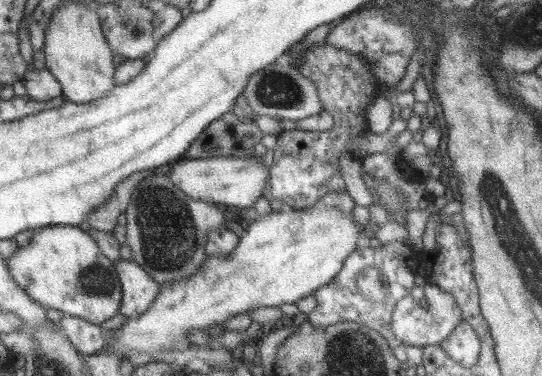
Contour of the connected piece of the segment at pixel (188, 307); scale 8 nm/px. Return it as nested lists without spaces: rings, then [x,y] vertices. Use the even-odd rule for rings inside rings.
[[[322,204],[303,209],[282,209],[280,212],[271,211],[267,215],[255,215],[251,224],[245,226],[243,236],[238,238],[235,248],[226,255],[209,255],[187,280],[179,280],[169,284],[161,284],[158,297],[146,313],[139,316],[127,317],[121,324],[115,340],[109,340],[103,351],[127,357],[129,351],[153,354],[163,350],[173,349],[173,345],[185,345],[187,333],[193,330],[203,331],[209,326],[220,326],[226,320],[239,314],[250,314],[253,309],[261,307],[280,307],[282,304],[294,304],[312,294],[317,288],[330,283],[333,276],[341,270],[343,261],[355,249],[367,247],[367,239],[361,230],[365,225],[355,225],[351,214],[345,215],[333,207]]]

